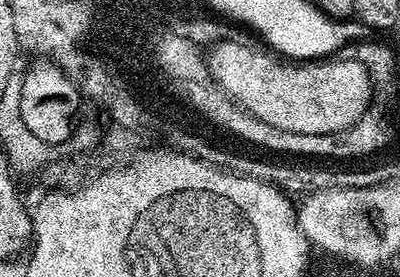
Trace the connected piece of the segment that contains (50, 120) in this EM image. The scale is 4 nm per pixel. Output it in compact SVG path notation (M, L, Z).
M41 59L29 69L29 74L21 81L19 88L19 104L21 118L27 123L27 131L35 135L35 139L43 139L43 143L60 147L74 136L75 124L73 120L81 109L83 102L82 90L61 70L60 65L49 59Z

